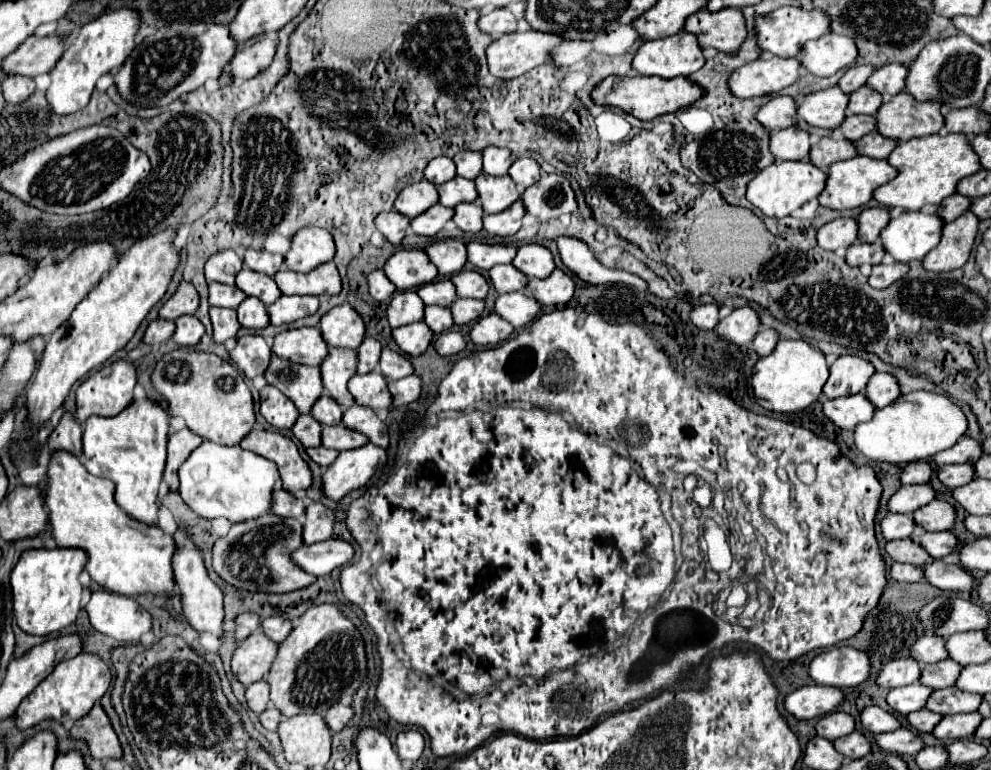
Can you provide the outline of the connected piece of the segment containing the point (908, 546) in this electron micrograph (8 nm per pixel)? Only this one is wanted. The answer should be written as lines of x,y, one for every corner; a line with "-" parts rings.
909,538
907,540
891,540
891,542
887,542
885,552
895,562
907,562
907,564
919,564
919,566
921,566
921,562
929,562
929,554
925,554
925,550
921,550

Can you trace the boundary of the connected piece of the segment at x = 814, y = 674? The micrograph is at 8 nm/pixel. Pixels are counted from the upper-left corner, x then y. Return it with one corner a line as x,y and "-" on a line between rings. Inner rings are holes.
831,648
817,654
809,664
809,676
815,684
851,688
869,678
869,656
853,648

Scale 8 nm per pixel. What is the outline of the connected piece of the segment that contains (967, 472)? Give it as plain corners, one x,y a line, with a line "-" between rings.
951,464
951,466
941,466
937,468
937,478
941,480
943,486
947,488
957,488
975,478
973,466
971,464

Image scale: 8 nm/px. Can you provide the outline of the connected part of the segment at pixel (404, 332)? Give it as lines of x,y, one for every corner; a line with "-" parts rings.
413,322
413,324
405,324
393,330
393,340
397,342
397,346
409,354
409,356
419,356
427,350
427,346
433,340
433,332
429,330
429,326
425,326
425,322

